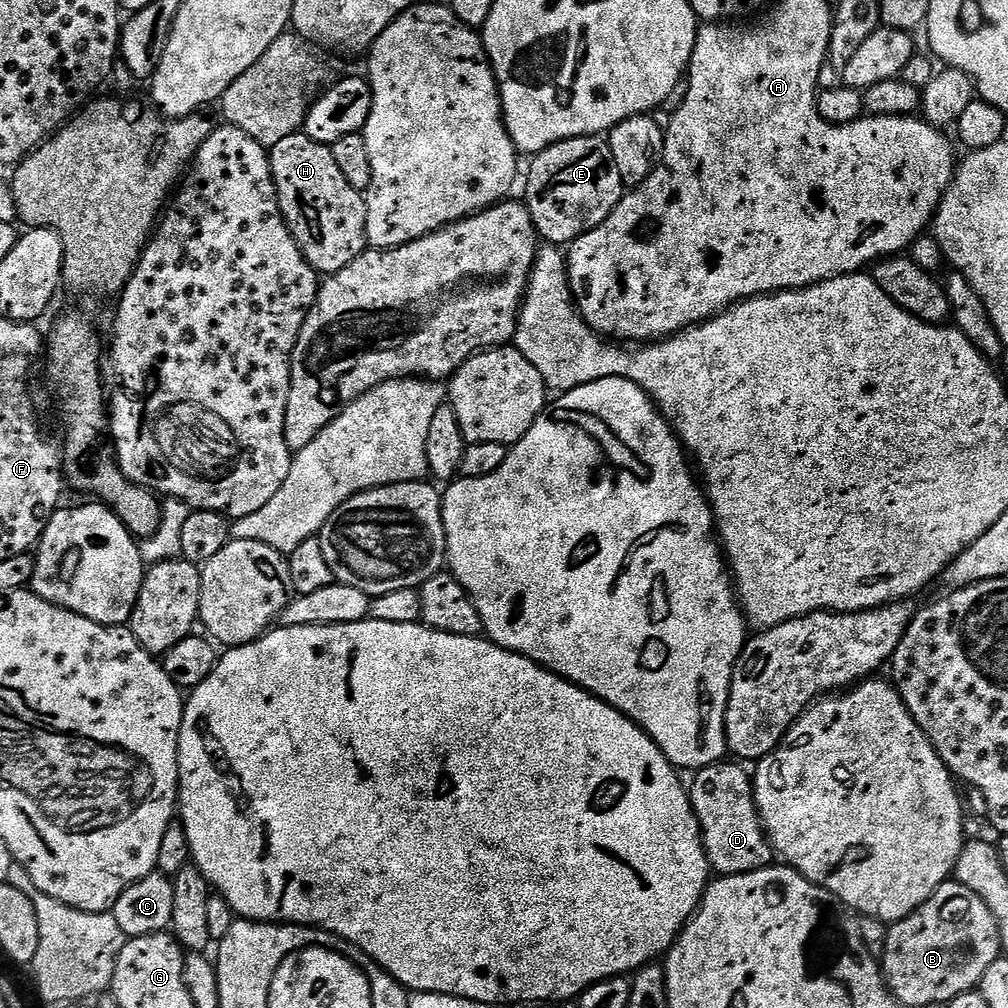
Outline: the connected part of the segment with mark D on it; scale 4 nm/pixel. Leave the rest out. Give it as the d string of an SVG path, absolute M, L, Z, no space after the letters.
M721 762L699 769L690 780L688 801L700 823L700 836L708 855L708 866L722 876L746 874L762 870L773 863L772 844L764 832L760 812L756 808L754 780L743 763Z

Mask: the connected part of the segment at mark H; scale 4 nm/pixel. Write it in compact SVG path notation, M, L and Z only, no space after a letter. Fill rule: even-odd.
M303 134L282 138L270 149L272 161L272 181L276 183L276 196L280 199L280 212L284 221L300 247L300 253L308 260L308 265L317 273L331 274L342 270L350 262L357 260L369 247L366 234L366 206L368 201L365 193L354 190L350 182L346 182L342 170L338 170L338 162L334 162L334 154L327 144L314 142Z

